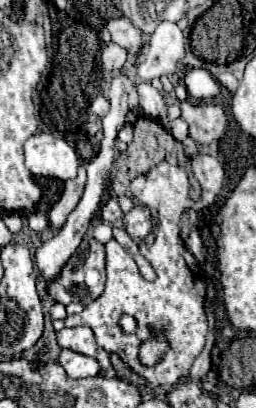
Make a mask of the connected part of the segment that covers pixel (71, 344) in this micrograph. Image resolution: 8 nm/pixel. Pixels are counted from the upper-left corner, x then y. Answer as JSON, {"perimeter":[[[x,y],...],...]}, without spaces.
{"perimeter":[[[65,327],[65,329],[61,329],[57,333],[57,343],[59,343],[59,347],[65,347],[65,349],[71,349],[75,353],[89,355],[89,357],[97,359],[103,371],[111,369],[109,353],[97,347],[95,335],[93,335],[93,331],[89,327],[71,327],[71,329]]]}

